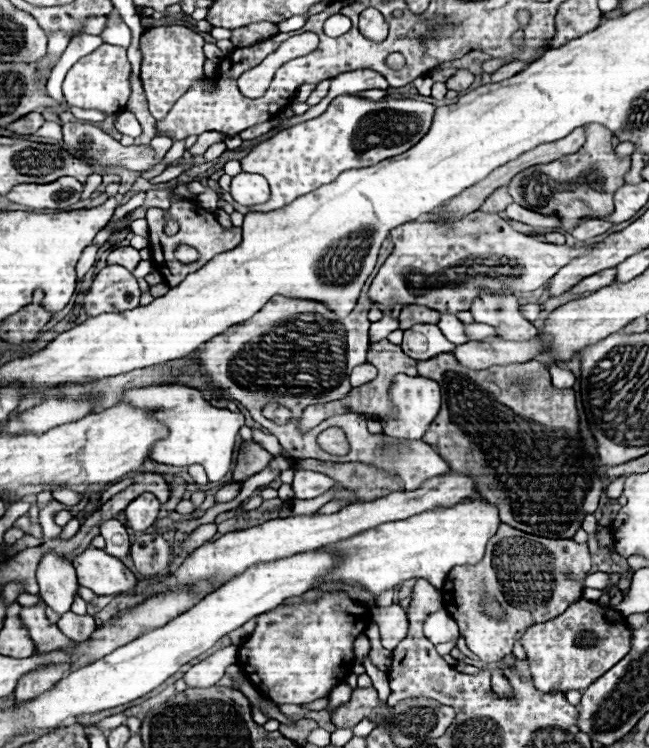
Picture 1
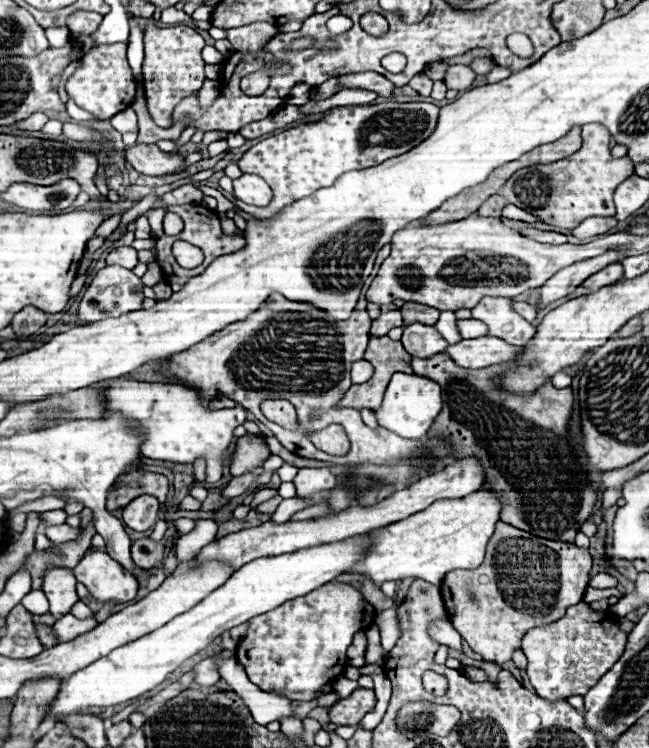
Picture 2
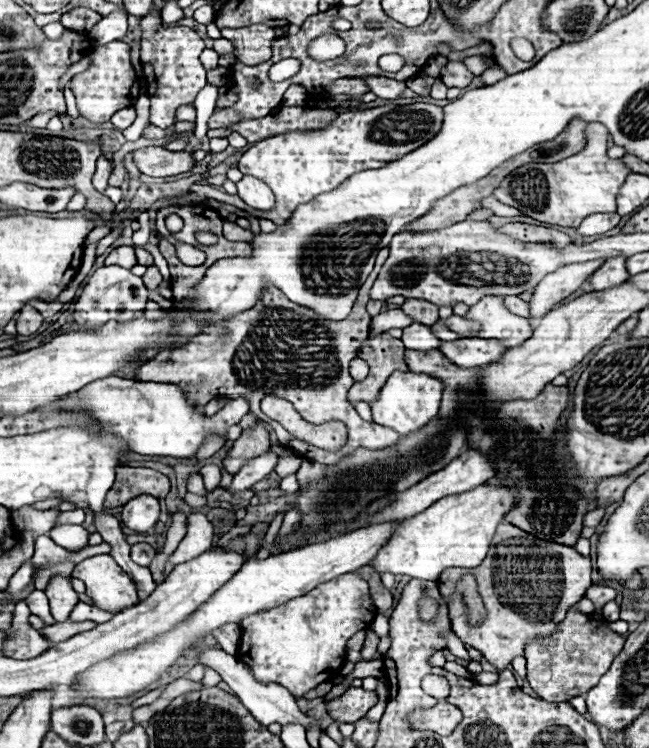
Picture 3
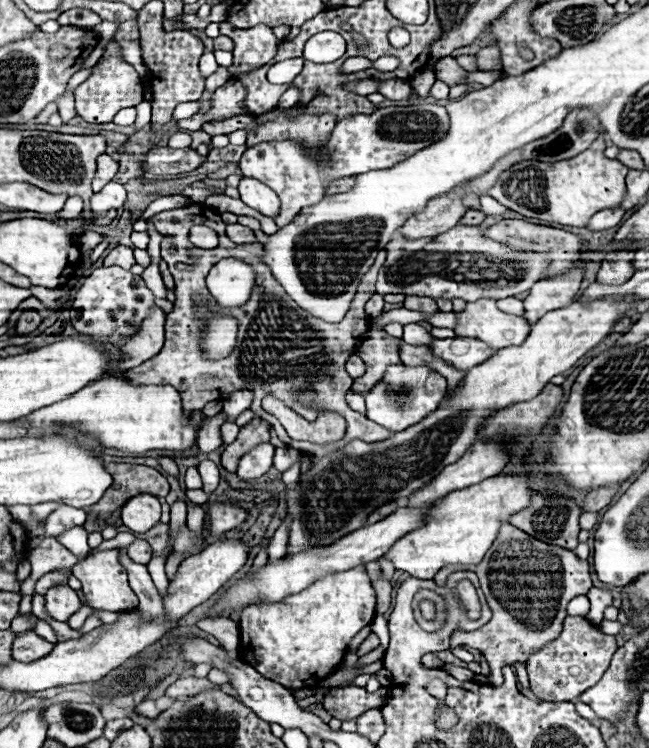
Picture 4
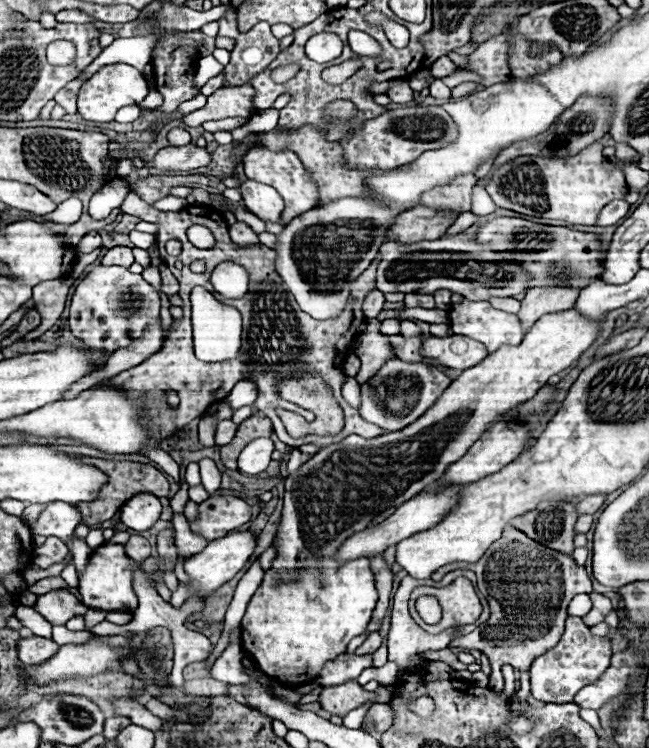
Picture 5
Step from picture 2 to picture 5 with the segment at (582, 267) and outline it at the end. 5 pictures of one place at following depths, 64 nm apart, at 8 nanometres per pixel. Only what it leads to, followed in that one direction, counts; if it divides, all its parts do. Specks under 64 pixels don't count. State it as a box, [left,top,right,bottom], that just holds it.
[518,286,578,328]

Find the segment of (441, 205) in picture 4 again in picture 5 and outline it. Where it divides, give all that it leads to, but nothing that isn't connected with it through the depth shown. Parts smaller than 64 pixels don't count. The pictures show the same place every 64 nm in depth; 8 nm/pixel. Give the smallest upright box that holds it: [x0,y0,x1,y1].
[386,206,454,244]

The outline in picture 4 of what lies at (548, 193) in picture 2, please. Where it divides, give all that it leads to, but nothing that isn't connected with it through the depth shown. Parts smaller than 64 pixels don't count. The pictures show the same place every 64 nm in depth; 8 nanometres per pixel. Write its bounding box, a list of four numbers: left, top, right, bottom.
[488,132,628,226]

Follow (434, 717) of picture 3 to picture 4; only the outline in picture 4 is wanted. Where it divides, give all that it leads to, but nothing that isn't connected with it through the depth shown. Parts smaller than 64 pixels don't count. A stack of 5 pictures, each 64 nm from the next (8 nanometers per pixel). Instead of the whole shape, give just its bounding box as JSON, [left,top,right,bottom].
[436,706,456,730]

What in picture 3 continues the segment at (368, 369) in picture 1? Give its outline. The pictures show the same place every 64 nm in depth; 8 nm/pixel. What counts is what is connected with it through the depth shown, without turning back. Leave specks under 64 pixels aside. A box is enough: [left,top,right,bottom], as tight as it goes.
[350,358,368,382]

